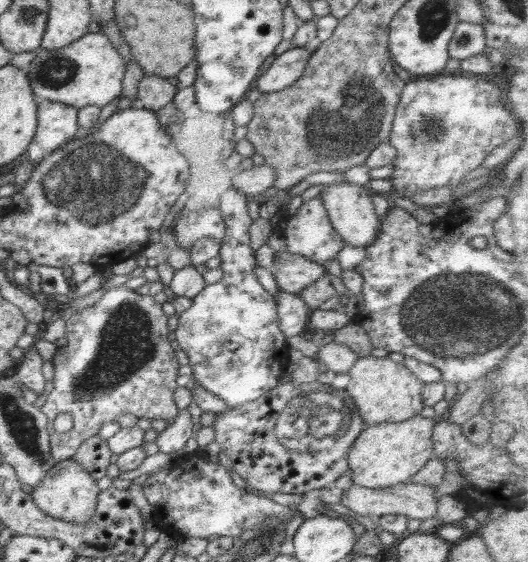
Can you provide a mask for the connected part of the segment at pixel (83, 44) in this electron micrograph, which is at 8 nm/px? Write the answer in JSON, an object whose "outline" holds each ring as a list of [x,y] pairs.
{"outline":[[[102,31],[87,32],[61,49],[49,51],[39,47],[34,52],[35,58],[22,70],[27,74],[37,99],[65,103],[79,109],[86,105],[103,108],[116,97],[121,97],[126,65]]]}

